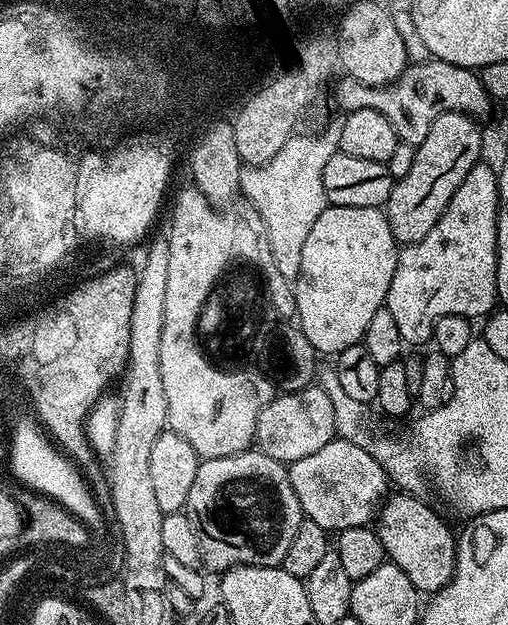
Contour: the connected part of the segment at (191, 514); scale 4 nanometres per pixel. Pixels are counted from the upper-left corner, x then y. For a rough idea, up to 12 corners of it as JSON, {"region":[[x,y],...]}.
{"region":[[198,461],[183,513],[204,569],[281,566],[303,520],[288,465]]}

